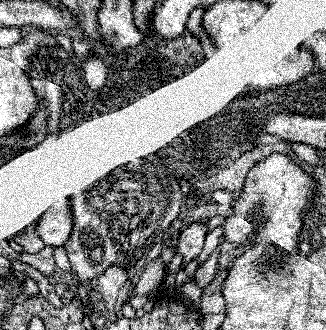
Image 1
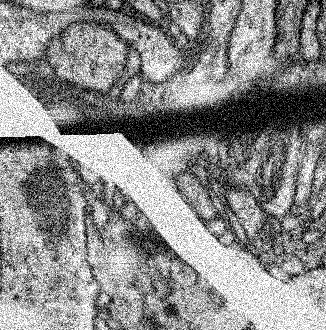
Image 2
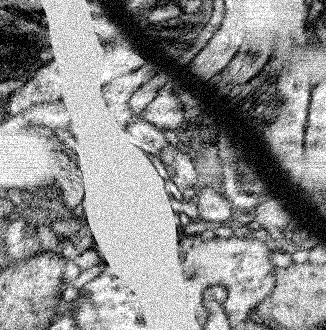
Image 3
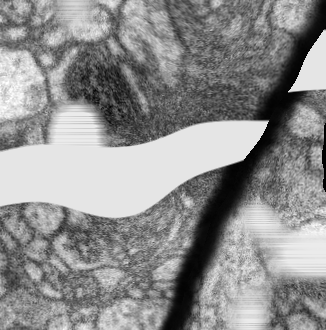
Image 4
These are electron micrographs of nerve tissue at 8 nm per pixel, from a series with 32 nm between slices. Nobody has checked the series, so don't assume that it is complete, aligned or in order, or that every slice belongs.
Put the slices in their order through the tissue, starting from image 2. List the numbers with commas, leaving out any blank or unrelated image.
2, 1, 4, 3

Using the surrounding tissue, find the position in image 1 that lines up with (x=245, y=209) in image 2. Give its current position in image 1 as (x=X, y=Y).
(x=114, y=280)

